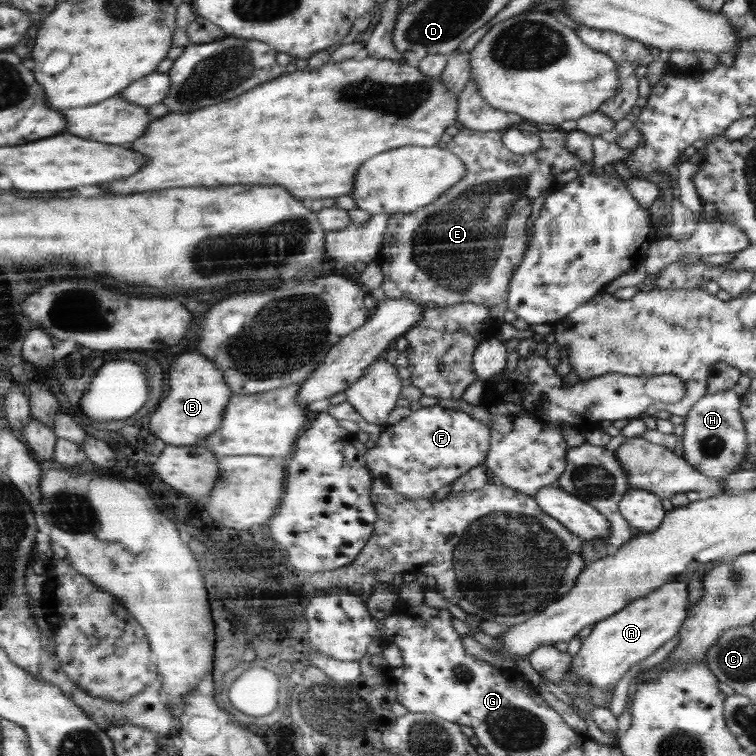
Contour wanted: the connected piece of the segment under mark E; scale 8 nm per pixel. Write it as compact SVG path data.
M464 128L457 136L446 138L444 146L449 153L460 157L467 166L462 180L440 196L434 203L418 208L411 213L390 215L382 246L376 261L384 276L382 290L386 298L408 297L424 306L442 308L453 304L472 303L506 304L509 299L510 283L517 268L524 262L526 248L530 244L530 224L534 225L534 201L544 191L555 187L555 178L562 172L586 170L581 158L566 150L564 130L537 132L541 139L540 151L519 154L504 147L503 134L510 129L491 132Z

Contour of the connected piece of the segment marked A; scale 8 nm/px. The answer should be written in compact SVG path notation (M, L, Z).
M676 580L670 582L650 595L634 600L617 615L595 623L590 636L583 640L581 650L572 656L572 666L568 669L576 678L584 678L584 681L592 683L592 687L610 687L610 691L614 692L616 684L624 672L630 670L630 666L644 660L664 642L679 634L682 622L689 616L687 612L688 584Z

